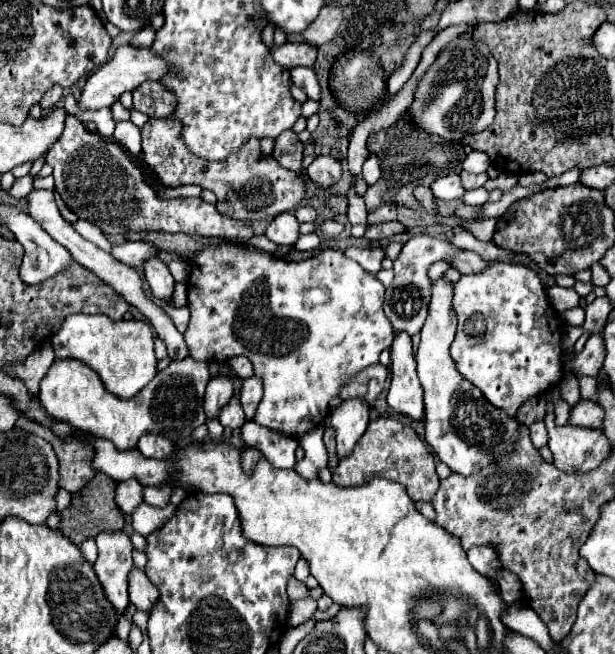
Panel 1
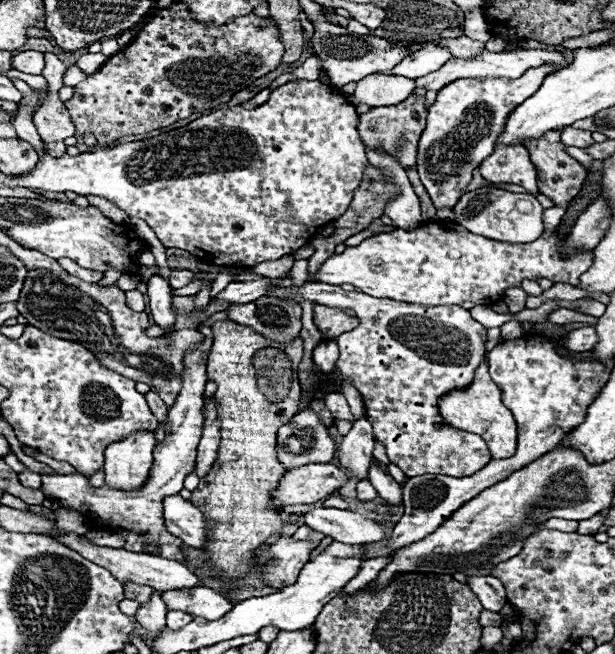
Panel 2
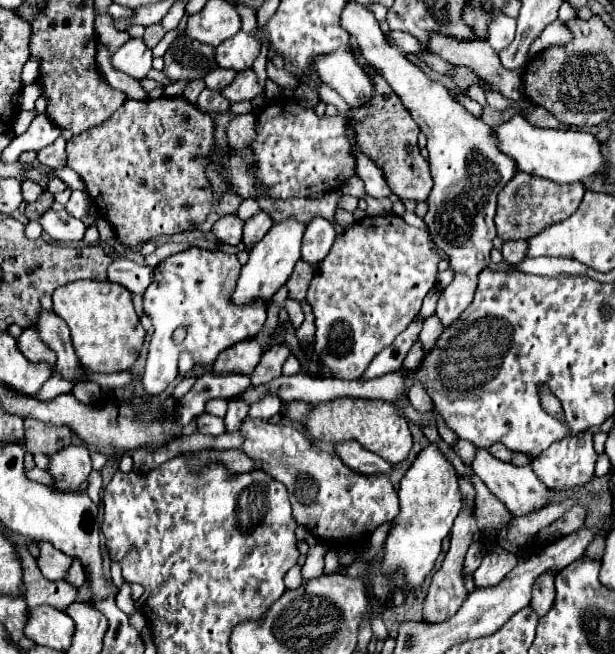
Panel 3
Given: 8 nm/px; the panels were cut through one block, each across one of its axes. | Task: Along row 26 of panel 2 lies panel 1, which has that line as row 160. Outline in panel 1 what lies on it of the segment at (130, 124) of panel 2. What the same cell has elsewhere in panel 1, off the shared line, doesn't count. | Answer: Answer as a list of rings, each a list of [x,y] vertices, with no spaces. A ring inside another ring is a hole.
[[[148,118],[142,126],[142,154],[158,182],[168,188],[196,184],[216,194],[216,208],[224,216],[236,220],[274,218],[294,210],[304,198],[304,180],[292,170],[282,168],[270,154],[264,154],[258,138],[250,138],[244,148],[232,152],[224,160],[202,160],[186,148],[182,138],[182,122],[174,118]]]

